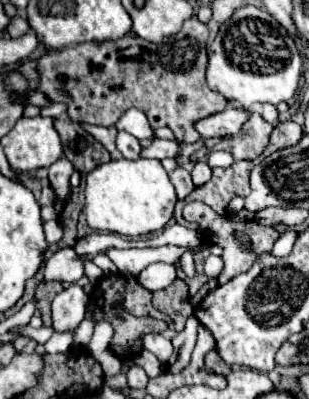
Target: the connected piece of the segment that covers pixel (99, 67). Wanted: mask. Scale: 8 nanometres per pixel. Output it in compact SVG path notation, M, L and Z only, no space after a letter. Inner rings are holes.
M197 17L185 21L183 29L177 35L165 39L165 43L149 43L137 35L127 33L121 39L105 41L105 43L79 43L69 45L61 51L49 51L39 59L39 73L41 73L41 87L39 91L45 93L51 101L67 103L67 113L71 121L77 123L91 123L111 127L117 119L125 113L125 109L135 107L143 111L149 119L153 129L169 127L175 133L175 139L181 143L197 143L201 135L193 123L197 119L205 119L209 115L221 113L227 109L227 99L207 87L205 81L205 67L207 67L207 37L209 29Z

